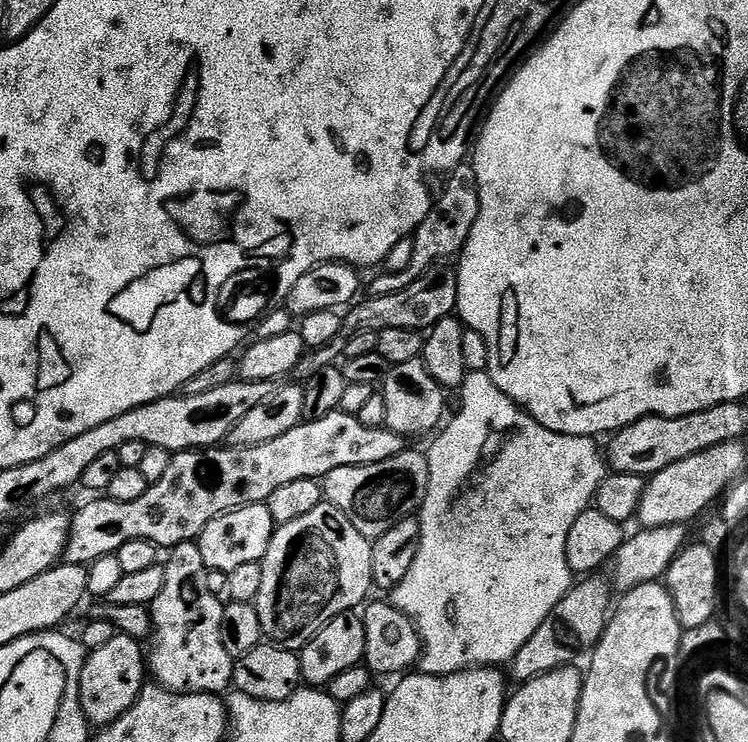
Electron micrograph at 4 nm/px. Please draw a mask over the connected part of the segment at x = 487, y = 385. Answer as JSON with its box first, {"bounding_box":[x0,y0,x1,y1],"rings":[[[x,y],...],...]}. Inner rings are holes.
{"bounding_box":[392,371,606,676],"rings":[[[487,371],[482,372],[468,372],[464,377],[464,383],[458,389],[460,395],[460,409],[456,412],[456,417],[452,421],[449,419],[447,423],[439,429],[436,441],[433,442],[429,448],[426,448],[426,455],[428,457],[428,469],[430,470],[430,482],[426,490],[426,498],[424,504],[419,510],[418,519],[420,521],[420,536],[416,542],[416,552],[414,554],[414,562],[411,563],[408,574],[404,576],[403,580],[399,582],[399,586],[393,589],[392,603],[396,608],[402,610],[403,613],[411,618],[418,630],[420,636],[420,658],[418,661],[418,668],[425,676],[449,676],[455,672],[464,672],[468,668],[490,668],[493,666],[507,665],[513,657],[518,654],[518,650],[522,646],[526,646],[526,642],[530,642],[530,638],[534,638],[534,630],[538,630],[538,626],[542,626],[542,622],[550,614],[550,610],[554,610],[554,606],[558,606],[558,602],[562,602],[562,598],[568,591],[571,590],[574,583],[574,574],[570,570],[570,566],[566,562],[566,538],[570,534],[570,526],[574,526],[574,518],[578,518],[578,514],[587,512],[589,508],[593,507],[596,499],[596,491],[598,486],[604,480],[606,475],[606,456],[600,448],[596,445],[597,441],[591,436],[571,436],[570,434],[562,434],[550,430],[546,426],[542,426],[534,419],[533,416],[528,415],[523,408],[517,408],[516,403],[512,401],[509,396],[502,394],[502,390],[498,390],[498,386],[494,386],[494,382],[488,377]]]}

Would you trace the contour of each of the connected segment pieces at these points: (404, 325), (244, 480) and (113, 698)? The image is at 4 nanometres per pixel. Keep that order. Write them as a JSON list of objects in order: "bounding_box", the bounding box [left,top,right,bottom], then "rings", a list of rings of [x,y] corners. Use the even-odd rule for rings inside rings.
[{"bounding_box":[299,266,458,378],"rings":[[[448,266],[429,268],[424,275],[419,276],[414,282],[410,282],[410,286],[406,286],[406,290],[398,290],[394,294],[386,294],[385,296],[369,295],[368,300],[361,299],[359,302],[353,303],[343,313],[338,338],[334,338],[326,346],[315,349],[311,354],[305,355],[300,362],[299,375],[302,374],[301,377],[307,378],[318,370],[333,367],[343,357],[346,342],[350,342],[350,338],[354,338],[354,334],[377,333],[382,330],[414,330],[423,333],[438,322],[442,322],[442,318],[453,315],[456,312],[456,298],[458,296],[456,268],[444,267]]]},{"bounding_box":[63,410,405,566],"rings":[[[337,410],[317,420],[304,420],[298,426],[286,430],[286,434],[258,446],[213,446],[191,452],[177,452],[173,455],[166,474],[162,474],[156,484],[149,484],[142,498],[137,498],[135,502],[92,498],[89,499],[92,500],[89,504],[84,504],[77,510],[76,516],[74,512],[63,559],[70,564],[87,566],[98,558],[115,554],[119,548],[126,546],[128,540],[145,540],[156,545],[157,549],[171,550],[175,544],[195,541],[205,526],[222,513],[267,502],[270,494],[274,494],[278,486],[286,486],[286,482],[320,480],[330,474],[330,470],[338,470],[342,466],[370,466],[374,462],[386,462],[386,458],[394,458],[405,451],[405,437],[391,432],[387,426],[371,428],[363,424],[359,416]]]},{"bounding_box":[80,634,146,726],"rings":[[[117,634],[106,646],[88,652],[80,675],[80,706],[89,725],[103,726],[117,720],[134,706],[145,686],[146,652],[141,641]]]}]

